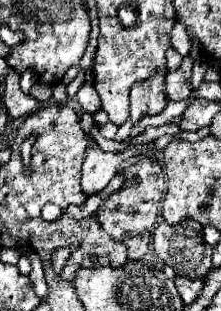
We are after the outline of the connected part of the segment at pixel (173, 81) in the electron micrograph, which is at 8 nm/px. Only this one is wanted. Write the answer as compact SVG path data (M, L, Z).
M184 57L180 69L166 73L164 87L166 87L166 97L170 101L184 101L190 97L190 93L192 93L190 75L192 75L192 59L190 57Z

